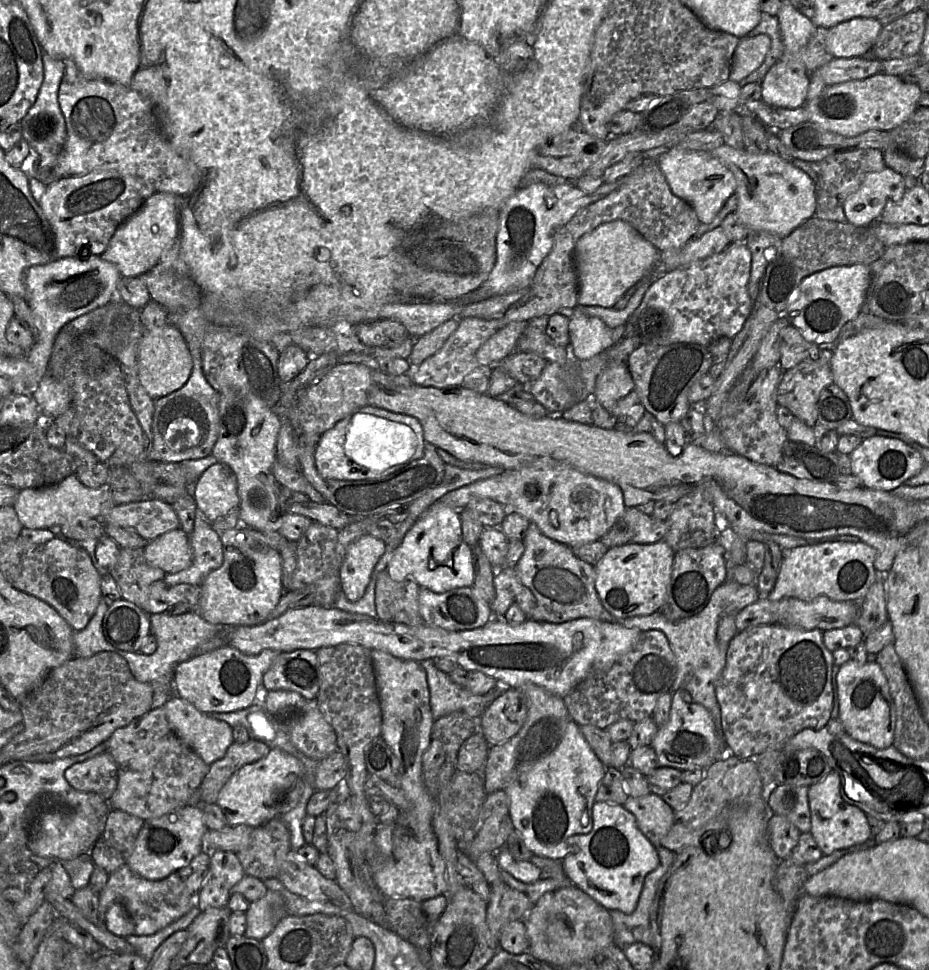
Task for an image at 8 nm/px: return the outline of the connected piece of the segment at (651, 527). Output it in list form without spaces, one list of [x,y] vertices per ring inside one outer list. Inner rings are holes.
[[[626,507],[624,514],[600,539],[609,549],[626,544],[651,544],[663,540],[669,522],[646,515],[636,507]]]

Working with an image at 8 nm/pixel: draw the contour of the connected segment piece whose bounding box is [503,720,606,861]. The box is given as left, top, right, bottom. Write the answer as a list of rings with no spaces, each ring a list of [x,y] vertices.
[[[570,720],[557,747],[503,790],[509,798],[509,814],[514,829],[533,855],[562,861],[568,854],[567,839],[591,831],[592,807],[596,802],[597,790],[605,770],[606,768],[584,738],[580,726]]]

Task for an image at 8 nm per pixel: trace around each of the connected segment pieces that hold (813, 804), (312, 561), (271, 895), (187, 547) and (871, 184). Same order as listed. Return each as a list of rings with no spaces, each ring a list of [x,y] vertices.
[[[832,770],[822,781],[810,786],[808,790],[811,814],[810,834],[825,856],[837,850],[863,844],[872,838],[867,815],[842,799],[840,786],[840,776]]]
[[[313,522],[296,542],[296,568],[291,582],[291,590],[300,590],[309,584],[316,584],[317,605],[333,608],[337,593],[341,590],[340,568],[342,561],[336,552],[339,530]]]
[[[272,889],[260,899],[250,902],[246,910],[245,934],[262,941],[287,914],[283,896]]]
[[[181,528],[164,533],[146,542],[144,557],[150,566],[160,568],[166,574],[185,570],[193,559],[189,536]]]
[[[885,167],[866,175],[858,190],[841,204],[847,221],[857,227],[870,227],[879,220],[889,202],[898,201],[906,191],[904,176]]]

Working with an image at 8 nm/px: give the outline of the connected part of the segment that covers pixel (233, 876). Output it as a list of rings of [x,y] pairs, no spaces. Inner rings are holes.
[[[211,850],[209,873],[200,891],[194,895],[200,911],[228,904],[232,888],[245,875],[236,853]]]

